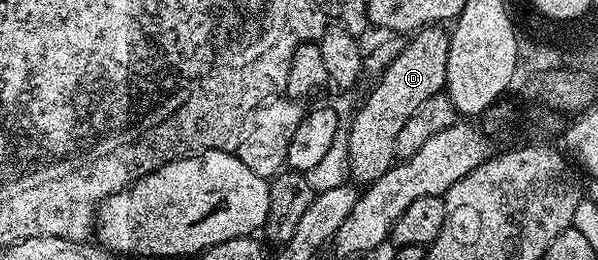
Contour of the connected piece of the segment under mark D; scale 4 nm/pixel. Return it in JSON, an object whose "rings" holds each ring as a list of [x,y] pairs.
{"rings":[[[443,25],[425,26],[417,30],[405,41],[400,55],[383,67],[376,87],[368,94],[368,99],[360,106],[360,111],[352,118],[352,128],[348,135],[348,172],[356,184],[371,184],[380,179],[397,161],[396,145],[402,124],[430,100],[430,96],[444,90],[446,80],[446,60],[448,59],[449,31]]]}

